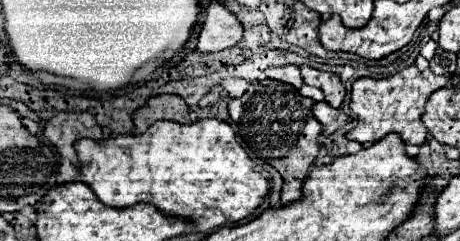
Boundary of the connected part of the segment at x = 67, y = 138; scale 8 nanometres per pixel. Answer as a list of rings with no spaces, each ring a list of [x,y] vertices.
[[[58,112],[44,126],[44,138],[48,138],[60,152],[60,156],[68,158],[74,166],[78,166],[76,150],[72,144],[80,138],[102,138],[102,128],[88,112]]]

